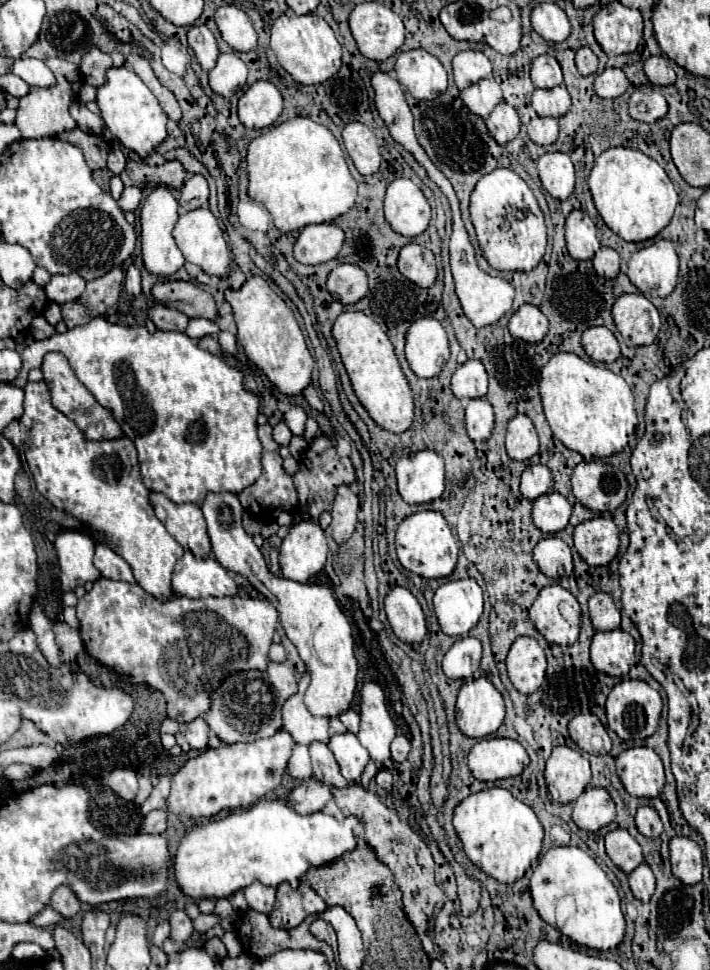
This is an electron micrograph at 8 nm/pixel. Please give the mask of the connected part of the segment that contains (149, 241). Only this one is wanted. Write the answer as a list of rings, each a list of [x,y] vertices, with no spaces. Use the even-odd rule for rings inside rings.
[[[156,187],[148,195],[148,199],[142,203],[142,211],[140,211],[142,261],[144,261],[146,271],[152,275],[170,277],[184,265],[184,255],[172,237],[172,227],[176,221],[178,221],[178,201],[176,201],[174,193],[168,187]]]

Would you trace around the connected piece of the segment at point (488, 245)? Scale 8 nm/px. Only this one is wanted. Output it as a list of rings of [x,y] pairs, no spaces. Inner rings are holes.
[[[500,167],[482,175],[470,195],[470,219],[480,249],[498,271],[532,271],[546,251],[546,225],[538,201],[526,181],[512,169]]]

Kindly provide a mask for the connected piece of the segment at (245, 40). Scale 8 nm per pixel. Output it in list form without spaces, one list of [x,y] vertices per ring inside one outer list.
[[[222,5],[216,15],[216,25],[222,35],[222,39],[240,53],[248,53],[256,47],[256,31],[248,15],[234,7],[234,5]]]

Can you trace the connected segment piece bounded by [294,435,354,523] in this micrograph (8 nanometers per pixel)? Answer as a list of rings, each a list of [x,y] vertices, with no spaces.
[[[318,435],[306,449],[304,457],[300,459],[300,469],[294,475],[294,485],[298,491],[298,511],[306,511],[314,521],[318,521],[318,515],[322,511],[330,511],[332,509],[332,501],[336,495],[338,485],[352,485],[354,483],[354,467],[350,463],[348,457],[340,457],[336,453],[336,449],[332,447],[330,439],[326,435]]]

